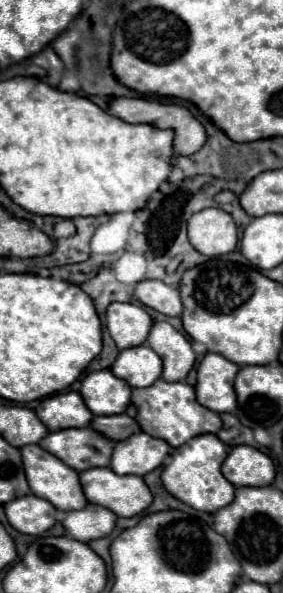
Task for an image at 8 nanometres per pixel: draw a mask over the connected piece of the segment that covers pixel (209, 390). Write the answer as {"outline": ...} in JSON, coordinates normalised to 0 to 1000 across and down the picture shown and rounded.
{"outline":[[[728,595],[700,616],[693,673],[707,676],[707,683],[763,696],[820,696],[834,690],[834,626],[834,612],[770,595]]]}

